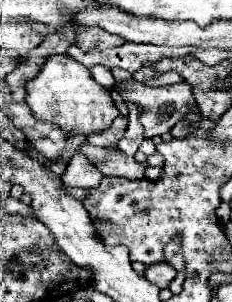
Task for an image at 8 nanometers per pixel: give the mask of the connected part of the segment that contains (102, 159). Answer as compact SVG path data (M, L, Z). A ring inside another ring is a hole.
M82 145L78 151L94 159L98 169L104 175L120 175L126 179L144 179L144 171L148 167L148 163L138 163L134 157L124 155L122 151L112 153L104 147L90 147L90 145Z

